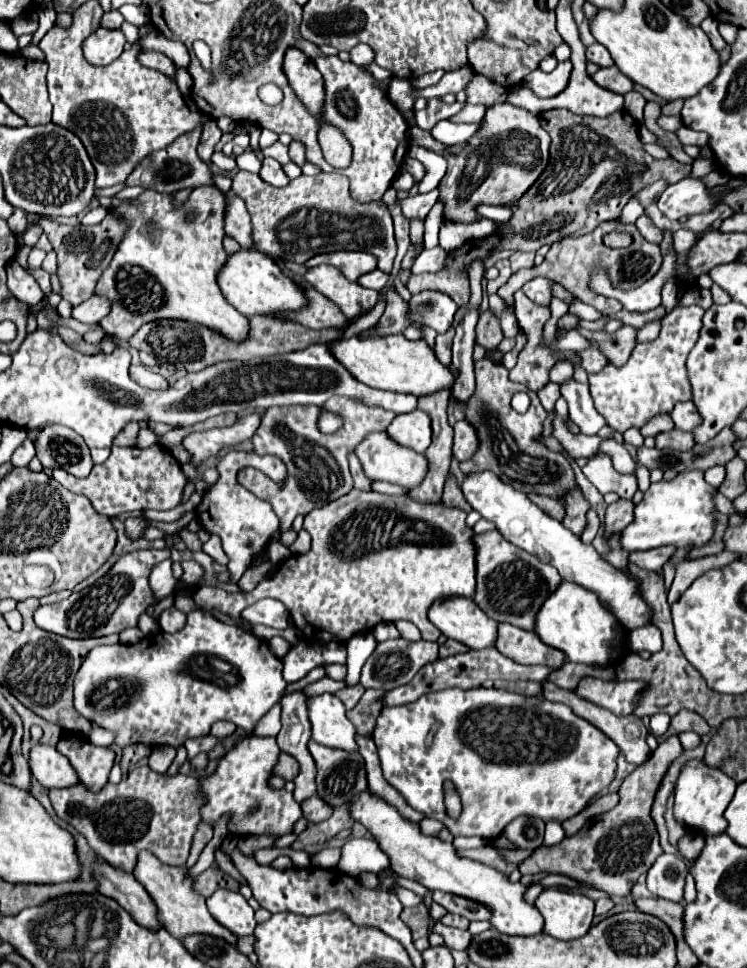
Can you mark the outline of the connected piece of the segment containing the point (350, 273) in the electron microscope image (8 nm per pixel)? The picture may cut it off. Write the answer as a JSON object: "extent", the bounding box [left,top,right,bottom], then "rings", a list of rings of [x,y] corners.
{"extent":[304,250,376,282],"rings":[[[340,250],[340,252],[328,252],[328,254],[318,254],[314,258],[310,258],[304,266],[312,268],[318,264],[332,264],[334,268],[338,268],[350,282],[356,282],[362,274],[372,272],[376,268],[376,258],[366,254],[366,252],[348,252],[348,250]]]}

